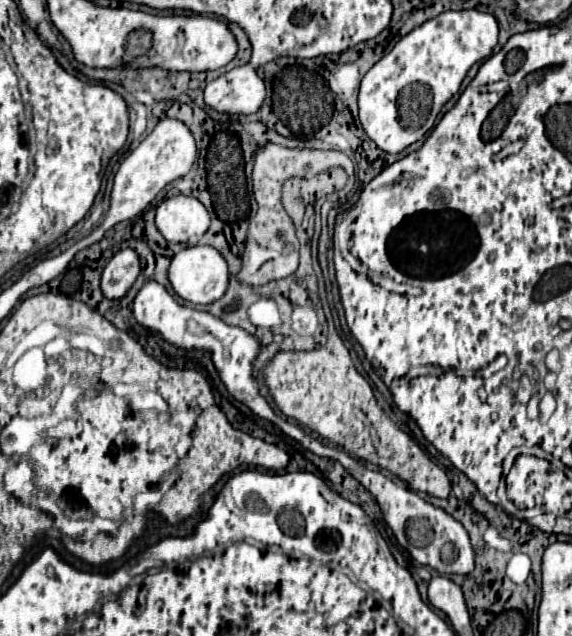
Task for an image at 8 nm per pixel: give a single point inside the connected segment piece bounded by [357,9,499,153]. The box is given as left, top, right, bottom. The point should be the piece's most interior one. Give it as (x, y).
(400, 97)

